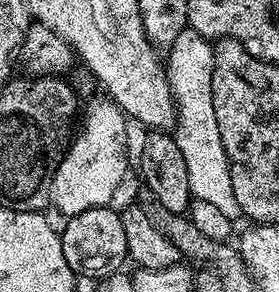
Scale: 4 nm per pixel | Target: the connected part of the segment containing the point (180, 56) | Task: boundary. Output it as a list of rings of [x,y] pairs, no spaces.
[[[186,28],[166,50],[166,73],[176,101],[176,125],[174,137],[182,148],[182,160],[186,160],[186,176],[190,176],[192,197],[206,200],[206,204],[218,208],[222,216],[236,220],[241,217],[238,200],[234,197],[234,184],[230,180],[228,157],[222,148],[218,123],[214,118],[211,96],[211,73],[214,71],[213,43],[191,28]]]

